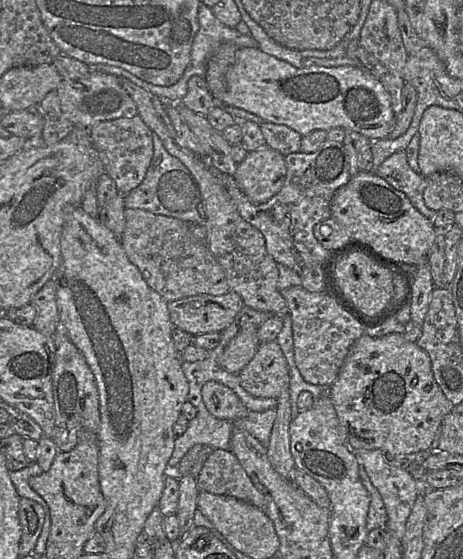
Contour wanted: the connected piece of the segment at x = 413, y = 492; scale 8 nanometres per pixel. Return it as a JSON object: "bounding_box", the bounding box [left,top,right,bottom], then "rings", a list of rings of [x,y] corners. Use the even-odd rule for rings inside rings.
{"bounding_box":[351,449,421,541],"rings":[[[378,449],[351,450],[355,454],[358,463],[365,467],[371,482],[382,497],[387,514],[386,530],[401,541],[405,534],[407,519],[420,493],[421,482],[407,469],[400,469],[390,464],[387,461],[387,455]]]}

